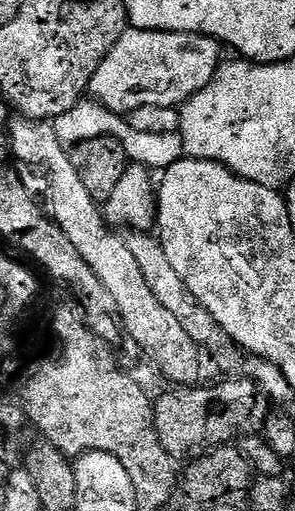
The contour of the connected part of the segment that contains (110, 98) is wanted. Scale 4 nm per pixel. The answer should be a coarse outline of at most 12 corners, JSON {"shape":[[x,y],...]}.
{"shape":[[130,26],[88,92],[119,114],[182,106],[224,60],[210,36]]}

